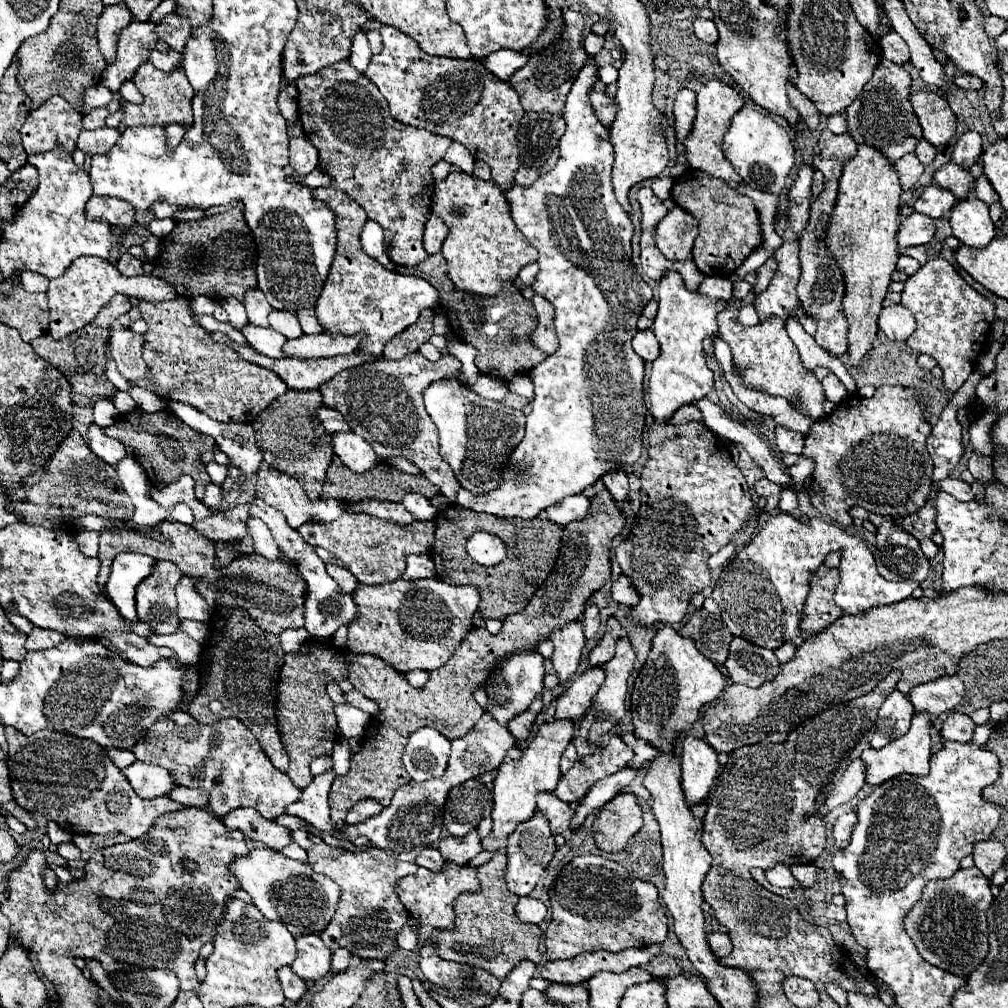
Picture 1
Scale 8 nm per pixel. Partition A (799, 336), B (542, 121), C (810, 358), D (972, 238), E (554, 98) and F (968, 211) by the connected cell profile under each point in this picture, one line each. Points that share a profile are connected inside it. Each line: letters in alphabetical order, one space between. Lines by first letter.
A C
B
D F
E

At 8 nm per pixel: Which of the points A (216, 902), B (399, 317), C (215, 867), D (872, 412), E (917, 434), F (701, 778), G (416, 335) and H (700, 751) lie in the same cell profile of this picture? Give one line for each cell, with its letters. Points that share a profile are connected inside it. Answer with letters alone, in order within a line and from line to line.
A C
B
D E
F H
G

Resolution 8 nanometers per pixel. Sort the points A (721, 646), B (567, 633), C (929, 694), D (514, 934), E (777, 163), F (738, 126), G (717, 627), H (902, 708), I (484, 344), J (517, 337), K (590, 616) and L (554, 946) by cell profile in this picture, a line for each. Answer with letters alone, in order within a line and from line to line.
A G
B
C
D
E F
H
I J
K
L

